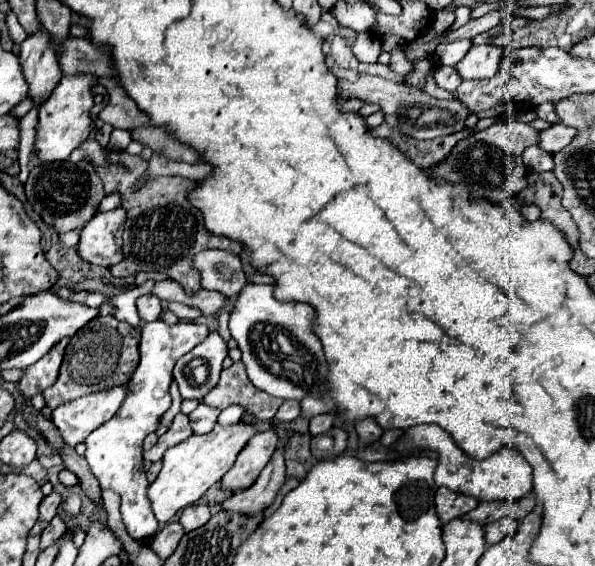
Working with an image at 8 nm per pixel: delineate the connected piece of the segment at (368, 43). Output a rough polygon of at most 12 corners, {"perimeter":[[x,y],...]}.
{"perimeter":[[358,33],[352,51],[360,62],[375,63],[381,54],[379,38]]}

